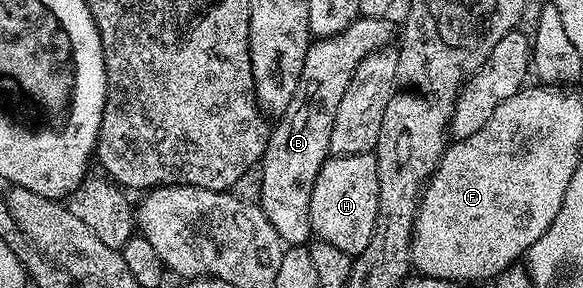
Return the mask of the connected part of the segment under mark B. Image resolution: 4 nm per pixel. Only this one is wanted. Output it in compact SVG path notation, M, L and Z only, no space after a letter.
M357 17L342 33L329 39L309 42L304 68L290 105L279 116L280 123L271 128L264 157L258 166L262 173L262 193L258 205L266 213L266 221L274 225L274 233L285 245L304 245L313 238L310 221L310 197L320 165L329 158L330 101L340 100L348 88L352 74L371 51L383 48L392 35L387 18Z

